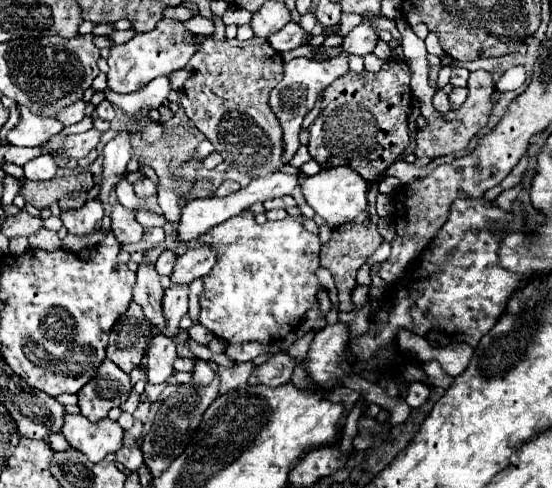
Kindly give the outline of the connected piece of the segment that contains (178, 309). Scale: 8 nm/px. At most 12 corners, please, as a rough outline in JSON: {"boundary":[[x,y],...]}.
{"boundary":[[167,287],[165,335],[173,337],[187,313],[189,287]]}

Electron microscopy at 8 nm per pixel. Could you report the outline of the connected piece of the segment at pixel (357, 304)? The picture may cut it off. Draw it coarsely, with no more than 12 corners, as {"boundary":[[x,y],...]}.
{"boundary":[[355,285],[351,291],[353,311],[371,301],[371,285]]}

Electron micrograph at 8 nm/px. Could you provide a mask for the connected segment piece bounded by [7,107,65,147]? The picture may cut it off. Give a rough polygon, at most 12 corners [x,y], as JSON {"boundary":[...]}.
{"boundary":[[19,107],[21,119],[7,141],[37,147],[63,131],[57,119],[33,115]]}

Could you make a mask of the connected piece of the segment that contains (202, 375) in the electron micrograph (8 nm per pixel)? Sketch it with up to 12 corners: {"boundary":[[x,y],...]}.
{"boundary":[[197,361],[193,379],[197,387],[207,387],[215,373],[207,361]]}

